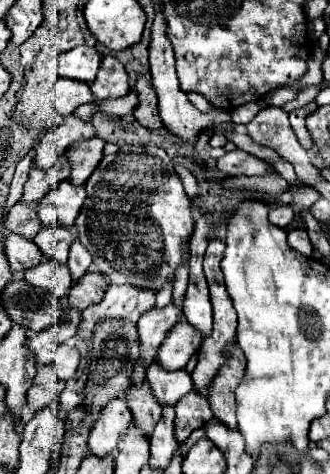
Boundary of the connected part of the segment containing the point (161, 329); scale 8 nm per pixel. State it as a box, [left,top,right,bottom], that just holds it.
[130,303,180,385]

